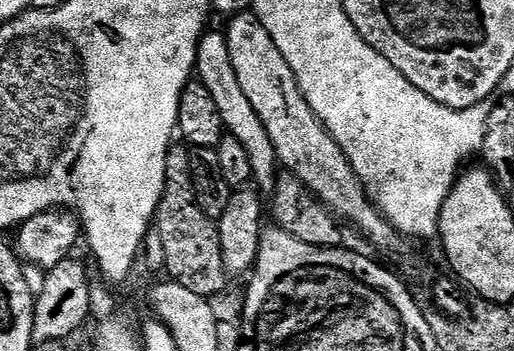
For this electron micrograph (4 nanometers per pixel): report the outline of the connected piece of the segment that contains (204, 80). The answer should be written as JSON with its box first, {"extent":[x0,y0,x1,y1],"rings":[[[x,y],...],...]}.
{"extent":[195,30,278,192],"rings":[[[212,30],[205,34],[200,42],[195,74],[198,76],[199,83],[206,85],[206,89],[210,89],[210,97],[214,97],[214,105],[218,105],[218,113],[222,116],[227,134],[233,139],[242,141],[242,145],[245,146],[247,156],[250,157],[255,186],[261,192],[275,192],[278,164],[274,144],[270,142],[270,133],[266,133],[266,125],[262,125],[258,113],[254,113],[249,99],[246,98],[246,92],[242,89],[237,74],[234,73],[234,61],[230,59],[227,34],[220,32],[219,35]]]}

